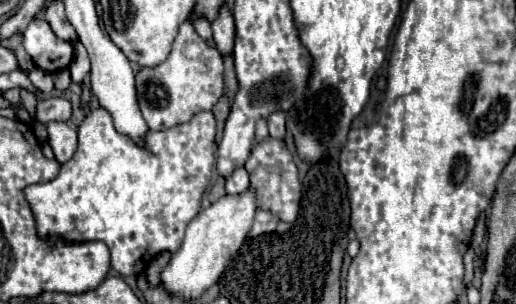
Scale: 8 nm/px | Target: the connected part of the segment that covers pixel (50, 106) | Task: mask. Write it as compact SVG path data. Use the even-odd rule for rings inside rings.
M50 96L46 100L40 100L36 106L36 120L42 124L48 124L52 120L68 122L70 116L72 116L72 108L70 108L70 102L66 98Z

